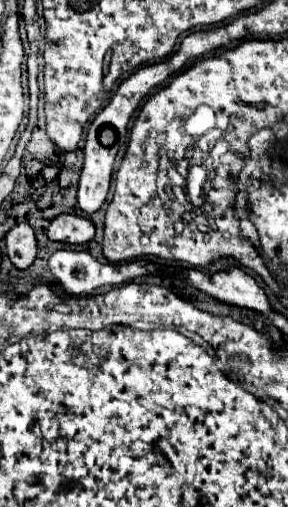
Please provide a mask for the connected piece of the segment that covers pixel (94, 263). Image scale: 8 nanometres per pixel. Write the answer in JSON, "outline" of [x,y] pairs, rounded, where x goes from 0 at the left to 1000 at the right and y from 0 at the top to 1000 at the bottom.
{"outline":[[[191,495],[170,507],[170,531],[233,578],[281,582],[490,542],[490,515],[351,519],[309,495]]]}

